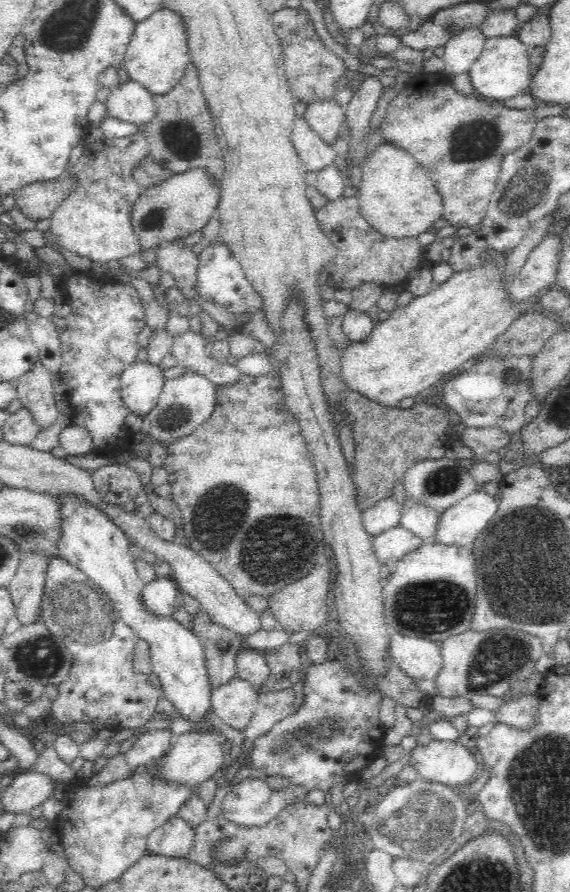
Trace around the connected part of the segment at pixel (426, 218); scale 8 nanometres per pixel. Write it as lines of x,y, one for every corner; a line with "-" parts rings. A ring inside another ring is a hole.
378,146
362,165
362,182
358,188
359,213
370,226
388,238
414,238
428,232
436,220
443,218
442,195
428,174
394,146

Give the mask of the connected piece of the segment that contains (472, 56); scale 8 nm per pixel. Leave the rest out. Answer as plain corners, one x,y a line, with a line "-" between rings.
482,25
462,27
457,34
446,42
444,75
468,73
476,58
483,52
487,37

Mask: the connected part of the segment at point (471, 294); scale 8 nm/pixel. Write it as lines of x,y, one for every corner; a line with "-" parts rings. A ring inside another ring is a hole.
495,261
484,268
454,273
445,282
431,287
424,296
413,298
408,306
394,309
388,320
376,324
365,339
351,343
342,351
339,364
341,382
347,390
357,392
380,406
396,408
402,398
414,397
431,389
444,376
468,365
473,356
484,354
489,344
506,332
519,314
540,309
542,306
536,298
520,304
507,302
505,290
509,284
499,281
501,266
501,261

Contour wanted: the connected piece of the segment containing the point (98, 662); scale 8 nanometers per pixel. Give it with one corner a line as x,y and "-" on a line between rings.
116,618
112,636
104,638
96,644
80,644
72,638
74,644
69,648
72,648
70,651
74,656
73,670
68,680
64,680
59,686
56,686
57,691
55,698
52,699
50,710
54,720
58,721
61,726
72,722
100,720
104,726
119,731
124,728
126,730
139,730
152,719
153,715
157,713
156,705
160,698
164,697
164,694
161,688
156,688
154,684
150,684
147,676
134,670
134,648
136,648
138,639
138,633
122,618

